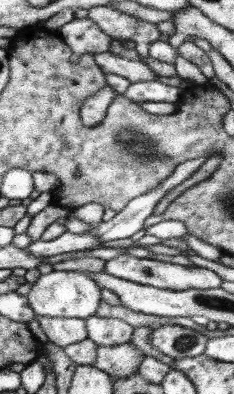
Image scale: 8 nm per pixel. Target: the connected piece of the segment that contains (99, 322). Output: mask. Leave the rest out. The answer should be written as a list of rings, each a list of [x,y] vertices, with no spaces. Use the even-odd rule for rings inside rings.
[[[91,316],[85,320],[87,339],[97,346],[118,346],[130,343],[134,328],[117,318]]]

